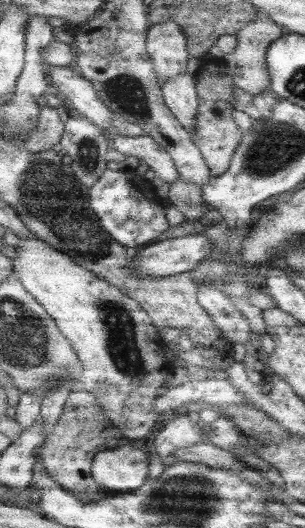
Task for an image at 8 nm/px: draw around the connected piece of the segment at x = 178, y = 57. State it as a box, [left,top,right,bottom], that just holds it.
[146,20,190,85]

